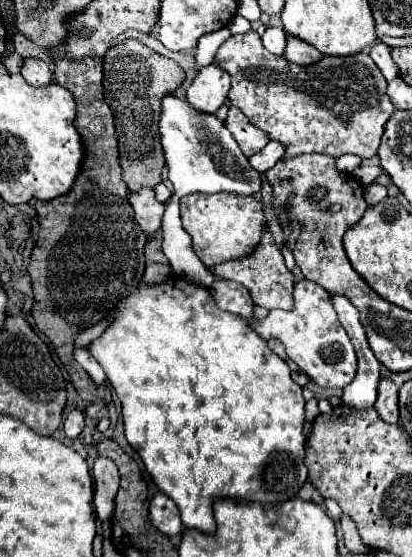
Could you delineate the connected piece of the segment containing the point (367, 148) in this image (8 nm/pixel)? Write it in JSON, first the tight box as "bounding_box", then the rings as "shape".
{"bounding_box":[213,30,395,160],"shape":[[[249,30],[245,34],[229,36],[219,46],[213,64],[229,72],[231,76],[231,104],[237,106],[257,128],[265,130],[271,140],[285,146],[283,160],[299,154],[327,154],[333,158],[339,158],[341,154],[357,154],[361,158],[371,158],[377,154],[385,124],[395,112],[389,96],[385,94],[387,82],[371,56],[365,52],[347,58],[325,56],[321,62],[309,68],[301,68],[297,64],[289,64],[281,56],[265,52],[259,34]]]}

